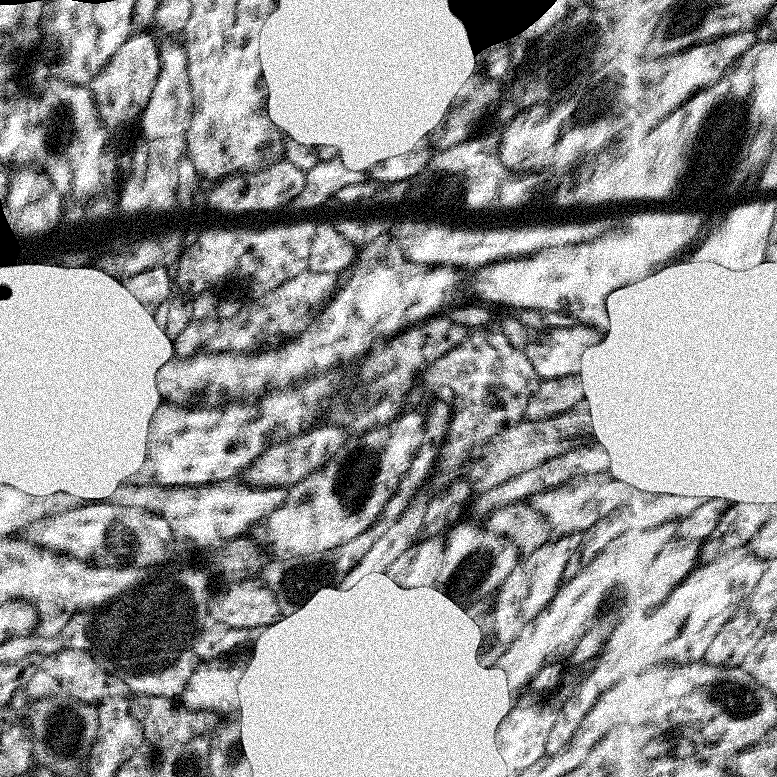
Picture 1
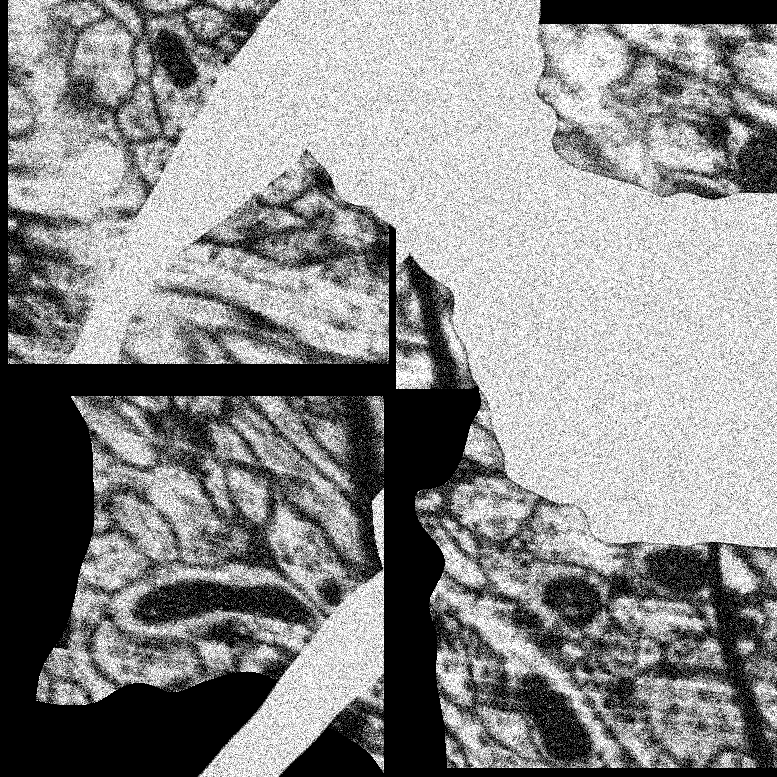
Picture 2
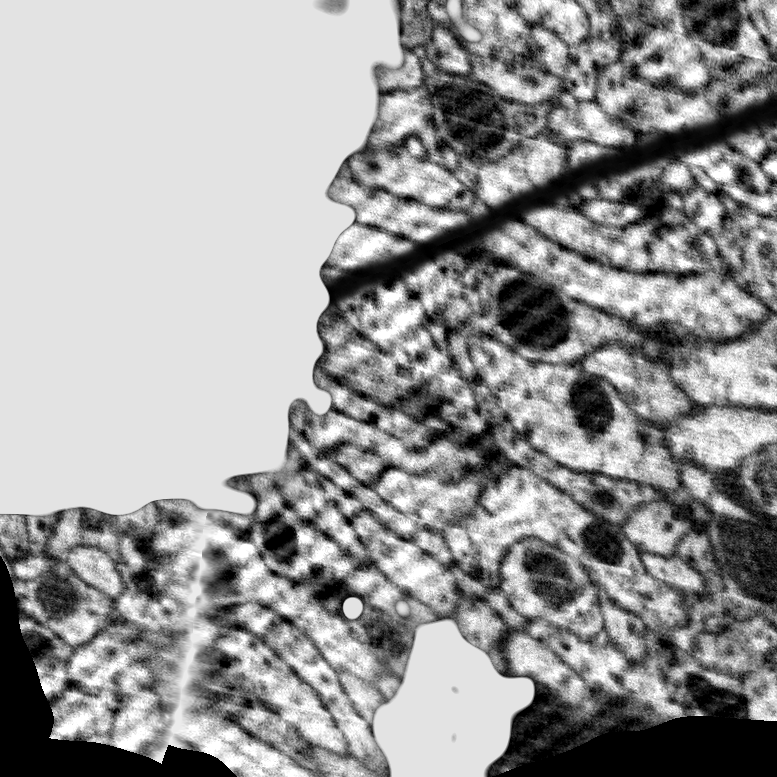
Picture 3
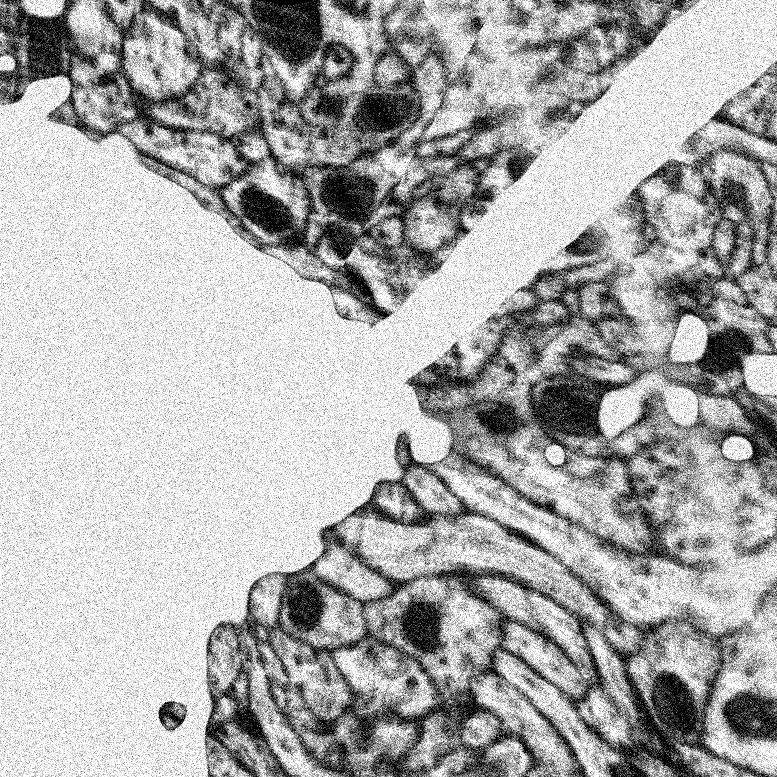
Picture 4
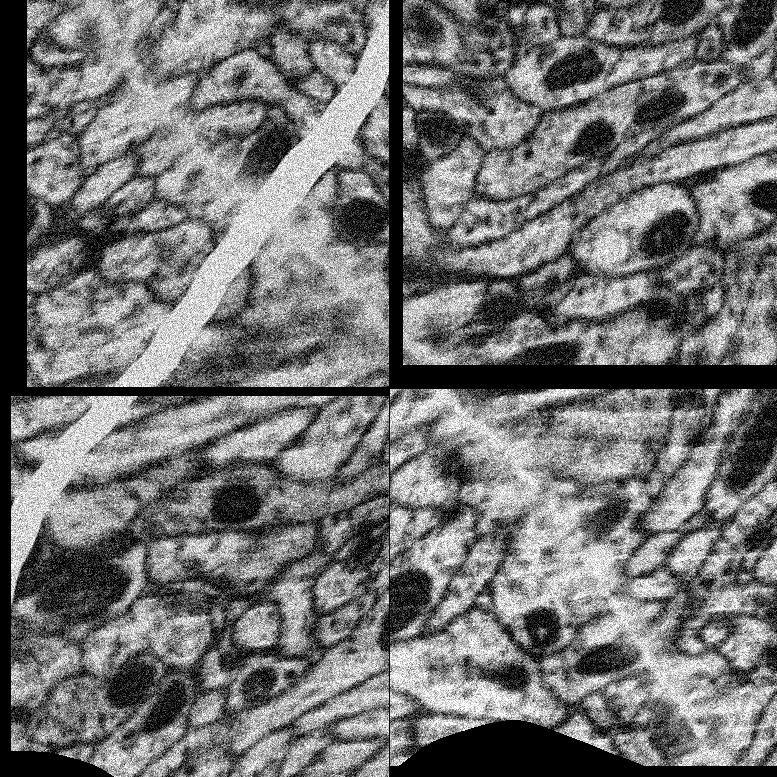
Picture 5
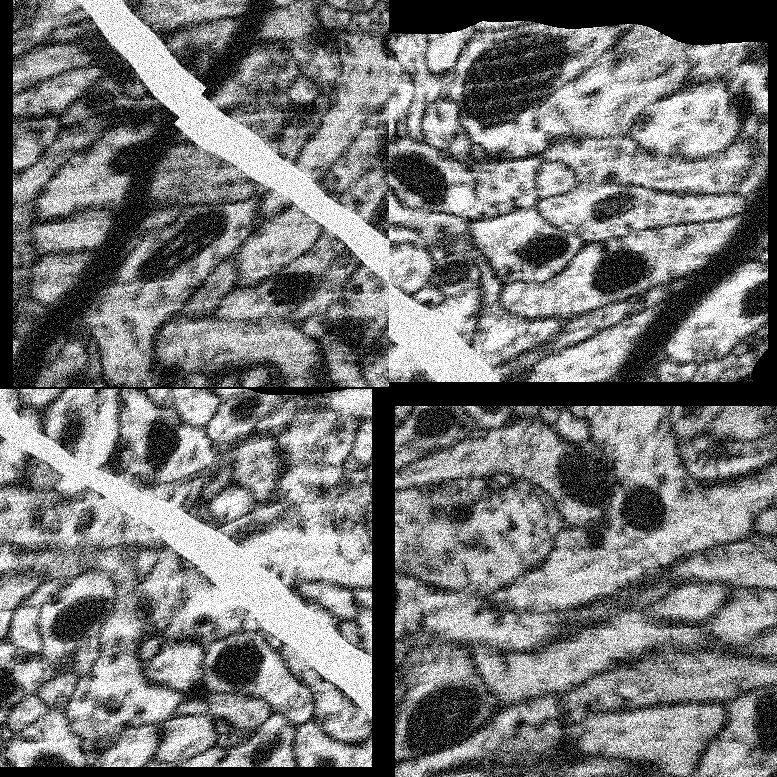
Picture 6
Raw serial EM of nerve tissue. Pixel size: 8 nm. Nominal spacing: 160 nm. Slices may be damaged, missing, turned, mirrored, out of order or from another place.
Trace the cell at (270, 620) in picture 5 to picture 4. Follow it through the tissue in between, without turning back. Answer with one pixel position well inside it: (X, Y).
(480, 729)

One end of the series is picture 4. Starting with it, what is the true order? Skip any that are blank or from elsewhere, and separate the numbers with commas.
4, 6, 5, 2, 1, 3

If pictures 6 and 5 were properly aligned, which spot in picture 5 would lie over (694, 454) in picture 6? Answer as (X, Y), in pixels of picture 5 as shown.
(379, 263)

